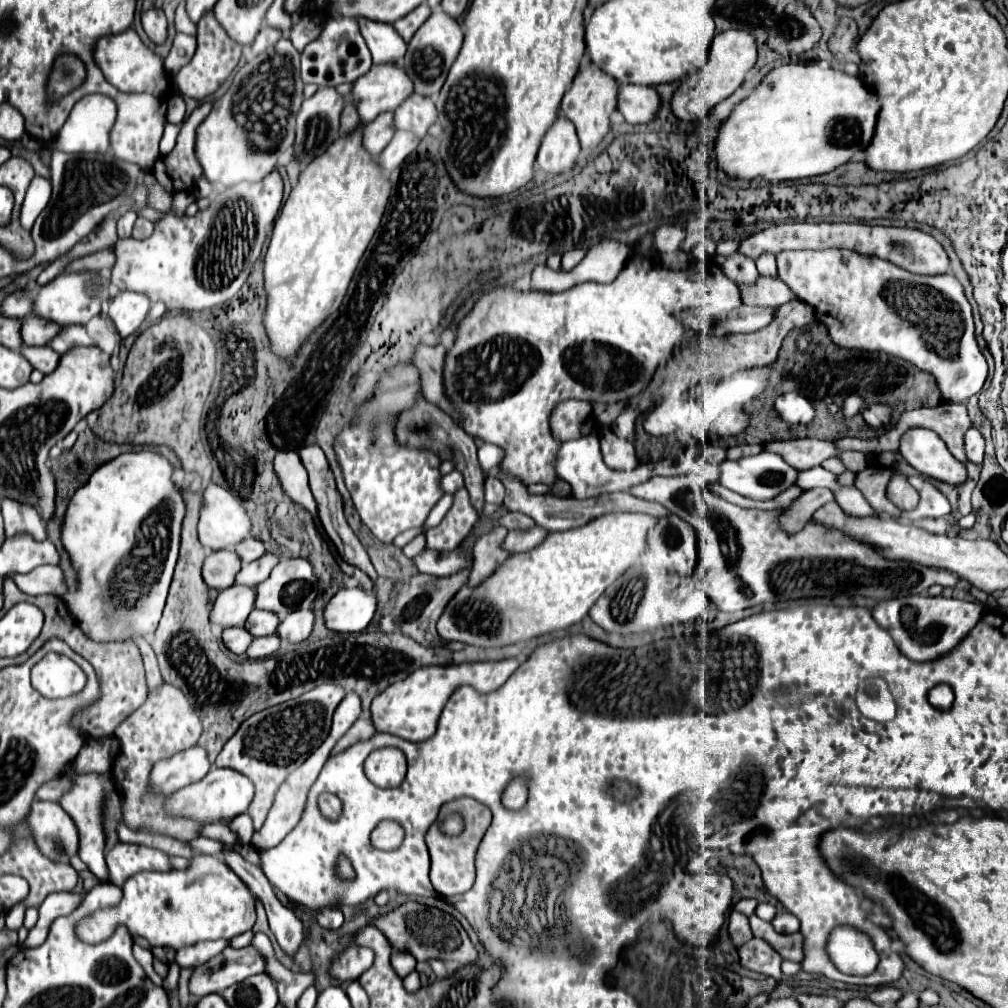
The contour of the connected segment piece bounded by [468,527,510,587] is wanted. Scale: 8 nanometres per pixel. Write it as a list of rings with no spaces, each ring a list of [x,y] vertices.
[[[498,527],[488,535],[482,535],[474,547],[474,567],[470,573],[470,587],[480,585],[484,579],[488,579],[508,557],[510,553],[502,547],[504,539],[508,535],[508,529]]]

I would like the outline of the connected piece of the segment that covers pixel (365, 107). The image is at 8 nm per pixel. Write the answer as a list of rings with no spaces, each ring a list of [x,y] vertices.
[[[372,65],[372,69],[366,75],[362,75],[358,81],[352,83],[352,91],[346,97],[346,101],[356,107],[360,121],[368,123],[374,117],[378,117],[380,113],[396,109],[396,105],[408,93],[412,93],[412,81],[408,81],[408,75],[404,73],[404,69],[400,65]]]

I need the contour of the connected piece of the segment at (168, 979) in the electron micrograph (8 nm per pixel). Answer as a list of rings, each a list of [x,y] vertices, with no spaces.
[[[176,962],[169,964],[168,967],[168,975],[163,980],[163,988],[170,994],[170,991],[173,991],[178,986],[181,968]]]

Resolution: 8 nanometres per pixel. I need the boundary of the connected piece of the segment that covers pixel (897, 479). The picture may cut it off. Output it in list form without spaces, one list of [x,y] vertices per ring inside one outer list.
[[[896,471],[894,479],[888,485],[888,499],[904,511],[914,509],[918,505],[918,493],[910,487],[910,483],[906,481],[906,475],[902,475],[900,471]]]

